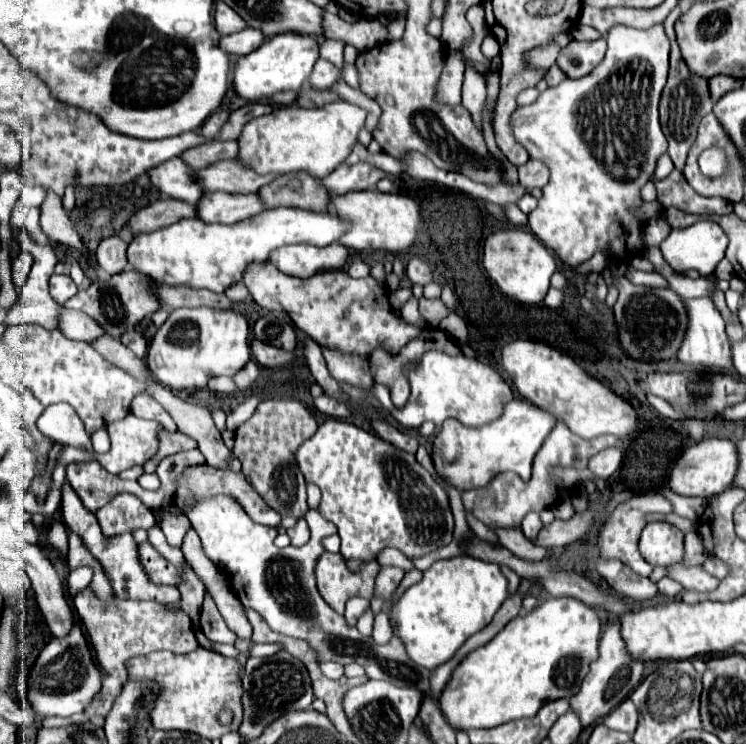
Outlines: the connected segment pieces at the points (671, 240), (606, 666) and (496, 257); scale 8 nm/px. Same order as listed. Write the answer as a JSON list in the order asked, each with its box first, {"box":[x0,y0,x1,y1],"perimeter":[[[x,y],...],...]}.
[{"box":[660,223,728,277],"perimeter":[[[712,223],[672,229],[660,243],[660,251],[672,269],[696,269],[702,277],[710,277],[724,257],[728,239],[724,231]]]},{"box":[570,623,644,727],"perimeter":[[[610,623],[600,639],[600,655],[596,659],[596,663],[592,663],[588,675],[584,677],[584,683],[580,687],[580,691],[570,699],[570,711],[576,711],[582,727],[592,725],[594,721],[602,719],[604,715],[608,715],[620,701],[624,701],[626,697],[630,697],[630,693],[638,687],[640,679],[642,679],[642,669],[644,665],[630,659],[626,645],[620,637],[620,623]]]},{"box":[484,229,556,303],"perimeter":[[[500,229],[484,243],[484,269],[502,293],[520,303],[540,303],[550,287],[550,277],[556,271],[554,255],[526,229]]]}]

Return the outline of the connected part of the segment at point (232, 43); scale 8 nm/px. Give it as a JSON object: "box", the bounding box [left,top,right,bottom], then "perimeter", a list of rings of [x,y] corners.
{"box":[220,27,264,55],"perimeter":[[[252,27],[220,37],[220,49],[228,55],[246,55],[264,43],[264,35]]]}

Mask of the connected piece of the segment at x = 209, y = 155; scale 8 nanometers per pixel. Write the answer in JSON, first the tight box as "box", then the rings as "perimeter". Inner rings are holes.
{"box":[180,141,238,169],"perimeter":[[[208,141],[204,145],[184,151],[180,157],[184,159],[184,163],[188,163],[188,167],[202,169],[202,167],[208,167],[208,165],[222,161],[222,159],[234,159],[236,155],[238,155],[236,141],[224,141],[224,143],[222,141]]]}

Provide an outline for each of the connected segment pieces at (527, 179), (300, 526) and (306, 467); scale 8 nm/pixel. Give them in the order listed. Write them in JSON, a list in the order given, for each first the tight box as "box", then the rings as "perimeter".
[{"box":[518,161,548,189],"perimeter":[[[528,161],[518,167],[518,177],[520,177],[522,187],[526,189],[540,187],[542,189],[548,183],[548,167],[540,161]]]},{"box":[288,519,310,545],"perimeter":[[[300,519],[294,527],[288,529],[288,537],[292,539],[292,545],[305,545],[310,539],[310,529],[304,519]]]},{"box":[294,418,454,573],"perimeter":[[[328,418],[318,427],[314,437],[296,449],[294,459],[304,479],[320,487],[322,501],[318,511],[338,527],[338,535],[342,539],[340,553],[344,561],[348,561],[348,569],[352,573],[360,569],[360,563],[376,561],[378,553],[386,547],[394,547],[408,559],[416,559],[452,541],[454,517],[444,487],[436,483],[434,477],[416,461],[416,455],[408,455],[406,451],[392,447],[378,435],[372,435],[346,421]]]}]

